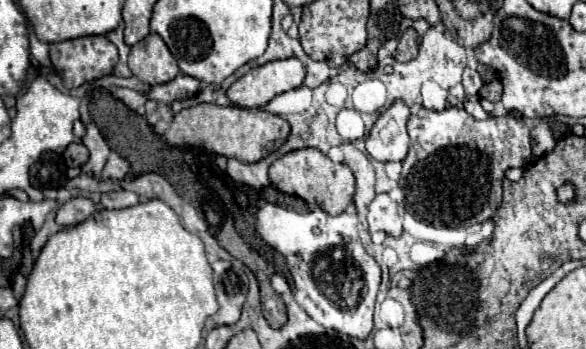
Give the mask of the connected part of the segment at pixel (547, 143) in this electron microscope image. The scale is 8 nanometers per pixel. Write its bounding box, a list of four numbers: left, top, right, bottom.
[532,119,556,157]

